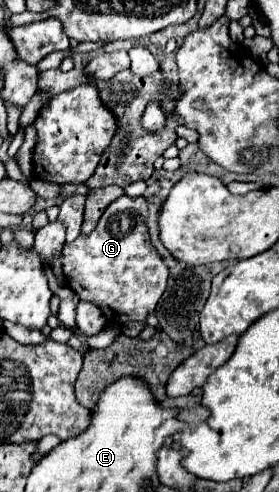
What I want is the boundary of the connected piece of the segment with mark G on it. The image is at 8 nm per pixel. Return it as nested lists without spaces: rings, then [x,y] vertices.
[[[121,195],[105,209],[91,235],[79,235],[63,247],[61,265],[67,285],[81,301],[97,305],[111,325],[125,325],[127,321],[145,323],[155,313],[167,287],[169,269],[151,245],[147,217],[149,203],[145,197]]]

